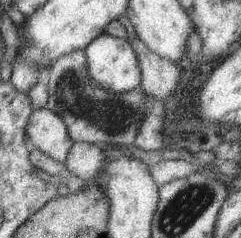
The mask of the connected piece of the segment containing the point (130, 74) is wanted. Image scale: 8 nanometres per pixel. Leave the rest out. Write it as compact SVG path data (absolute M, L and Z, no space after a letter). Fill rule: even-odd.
M99 34L84 49L86 68L93 85L115 93L139 88L140 67L126 38Z

